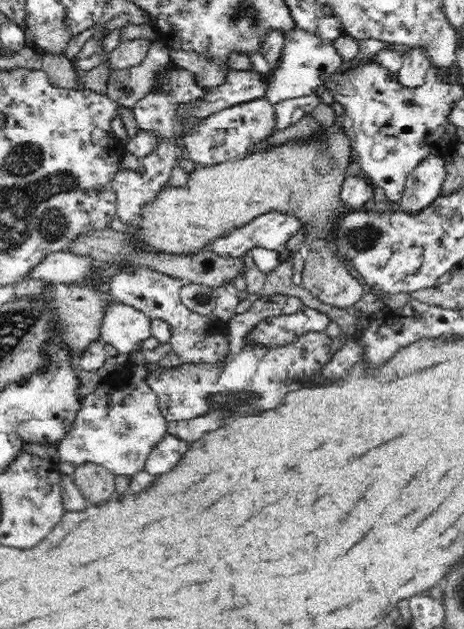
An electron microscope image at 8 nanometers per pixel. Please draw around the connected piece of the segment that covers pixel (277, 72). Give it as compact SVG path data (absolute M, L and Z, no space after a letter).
M298 27L289 28L283 32L283 45L279 48L276 62L268 72L258 73L263 86L263 99L274 105L281 100L319 92L319 76L337 69L340 64L342 60L331 47L331 41Z

